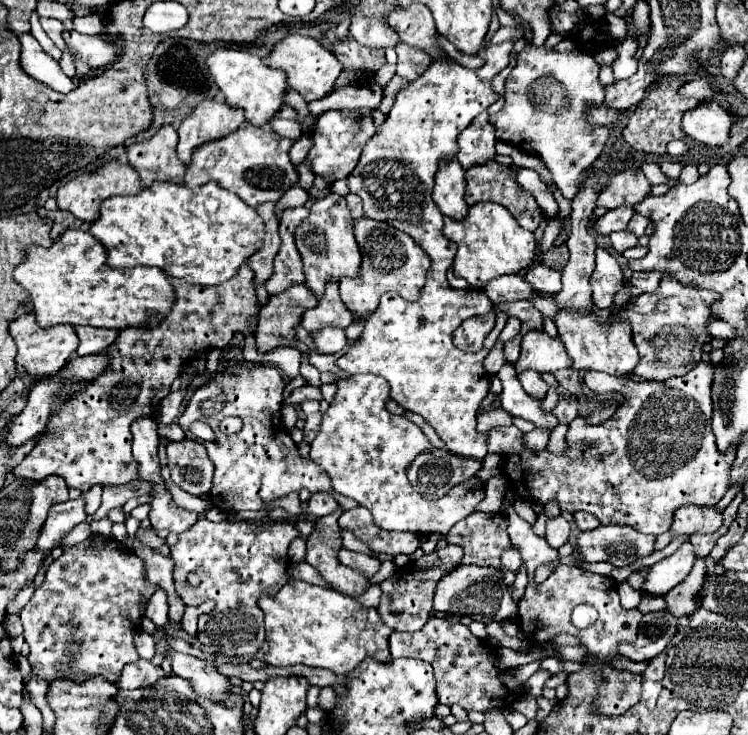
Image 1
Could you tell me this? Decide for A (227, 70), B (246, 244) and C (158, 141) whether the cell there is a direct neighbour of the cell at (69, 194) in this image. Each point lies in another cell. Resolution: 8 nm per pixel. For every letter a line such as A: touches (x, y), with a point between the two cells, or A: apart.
A: apart
B: touches (110, 197)
C: touches (135, 171)

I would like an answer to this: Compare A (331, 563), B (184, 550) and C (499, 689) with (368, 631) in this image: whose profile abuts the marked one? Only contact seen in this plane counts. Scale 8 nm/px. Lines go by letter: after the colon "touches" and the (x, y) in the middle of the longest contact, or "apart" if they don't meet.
A: touches (342, 593)
B: touches (262, 611)
C: touches (389, 646)

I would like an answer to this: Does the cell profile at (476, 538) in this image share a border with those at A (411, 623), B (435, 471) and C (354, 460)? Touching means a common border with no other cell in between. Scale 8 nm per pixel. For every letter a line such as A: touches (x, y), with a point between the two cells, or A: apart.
A: touches (461, 549)
B: apart
C: touches (458, 521)

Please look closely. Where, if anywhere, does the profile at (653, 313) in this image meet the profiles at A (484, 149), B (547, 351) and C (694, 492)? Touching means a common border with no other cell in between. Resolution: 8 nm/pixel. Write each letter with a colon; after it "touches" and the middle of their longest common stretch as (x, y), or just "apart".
A: apart
B: apart
C: touches (675, 376)

